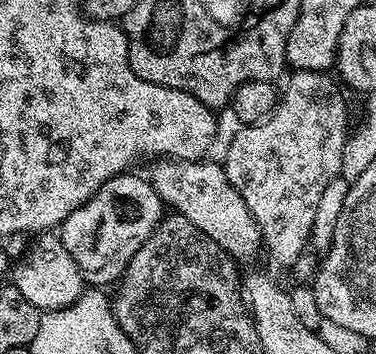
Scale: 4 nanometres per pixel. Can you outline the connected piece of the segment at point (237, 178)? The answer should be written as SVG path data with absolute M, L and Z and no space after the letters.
M296 70L290 75L287 87L281 90L277 105L262 122L244 125L227 146L227 159L222 159L223 171L229 184L245 200L253 220L259 226L262 245L271 249L275 258L295 262L308 245L317 204L329 182L340 177L341 156L349 137L347 102L343 99L340 83L330 73L321 70Z

